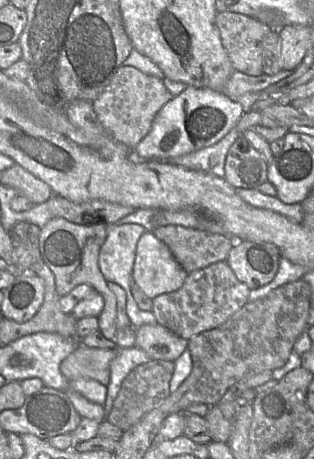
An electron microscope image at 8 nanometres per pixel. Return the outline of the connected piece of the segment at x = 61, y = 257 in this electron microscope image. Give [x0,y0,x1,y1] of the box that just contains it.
[39,218,117,342]

